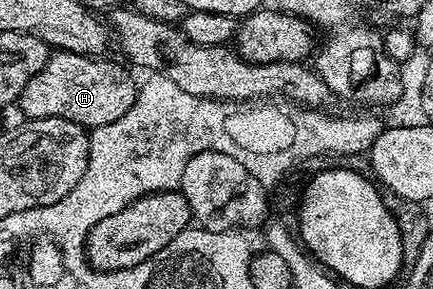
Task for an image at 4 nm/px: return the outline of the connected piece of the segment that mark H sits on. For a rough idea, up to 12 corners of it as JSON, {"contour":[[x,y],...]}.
{"contour":[[53,51],[26,82],[29,120],[118,122],[138,80],[123,63]]}

